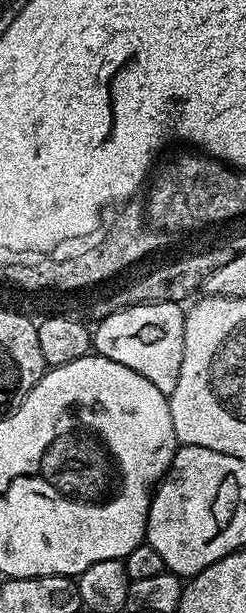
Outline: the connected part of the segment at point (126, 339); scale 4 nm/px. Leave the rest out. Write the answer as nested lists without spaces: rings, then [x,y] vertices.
[[[153,301],[129,305],[97,320],[91,332],[91,346],[97,356],[110,358],[113,362],[123,363],[148,379],[154,388],[167,397],[176,387],[179,378],[180,362],[183,359],[185,308],[176,301]]]

